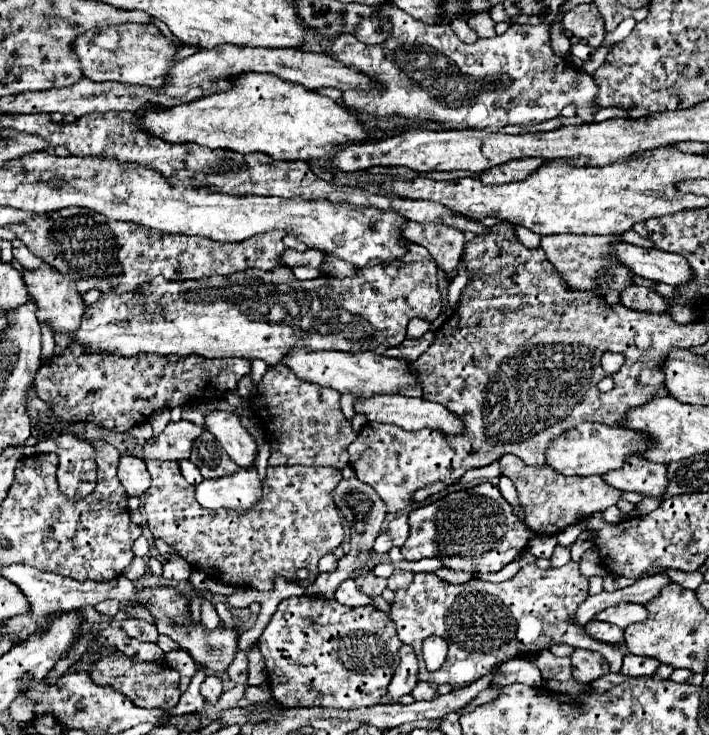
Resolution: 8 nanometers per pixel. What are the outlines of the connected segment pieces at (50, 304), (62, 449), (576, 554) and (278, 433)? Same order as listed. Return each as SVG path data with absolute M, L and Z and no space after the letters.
M44 264L38 270L24 272L22 278L24 278L24 284L28 286L28 294L36 300L36 306L38 306L38 310L36 310L38 322L50 326L58 350L68 348L74 342L74 334L80 328L80 320L82 320L82 314L84 314L82 296L76 290L76 282L70 276L60 274L58 270L54 270L48 264Z
M70 434L46 438L36 444L36 452L56 452L60 458L56 480L58 488L70 500L80 500L96 486L96 460L94 448L76 440Z
M585 541L582 543L578 543L578 542L574 543L570 547L571 560L575 561L575 562L580 562L585 551L592 547L593 547L592 541Z
M276 366L268 368L264 378L256 386L256 396L254 396L254 406L256 408L256 422L264 430L264 436L270 442L270 458L268 464L272 466L332 466L332 468L344 468L348 464L348 444L352 444L358 436L358 432L352 428L350 420L342 414L340 410L340 394L332 388L304 382L292 374L286 366Z

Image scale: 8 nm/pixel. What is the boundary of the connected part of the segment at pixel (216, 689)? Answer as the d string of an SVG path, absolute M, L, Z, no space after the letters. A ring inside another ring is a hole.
M214 674L206 676L206 680L202 682L202 688L200 688L200 692L202 692L202 696L204 696L206 700L210 700L210 702L214 704L214 702L218 700L220 692L222 692L222 680L220 680L220 678L216 678Z

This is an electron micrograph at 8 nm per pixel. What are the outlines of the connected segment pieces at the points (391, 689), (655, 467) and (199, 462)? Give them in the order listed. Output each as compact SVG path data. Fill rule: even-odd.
M402 646L400 648L400 666L394 672L394 678L388 686L388 696L392 700L398 700L406 694L410 694L414 690L414 686L418 684L418 660L416 654L410 646Z
M630 456L622 468L604 474L604 480L618 488L644 494L644 498L658 498L666 494L668 478L666 478L666 464L648 462L642 456Z
M210 432L200 434L200 438L196 438L196 442L192 444L190 462L200 468L204 478L220 478L238 470L236 462L232 462L232 458L224 454L224 448Z

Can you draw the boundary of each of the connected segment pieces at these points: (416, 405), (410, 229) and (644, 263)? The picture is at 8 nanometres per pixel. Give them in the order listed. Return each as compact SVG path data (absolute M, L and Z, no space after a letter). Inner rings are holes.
M400 394L372 396L364 402L356 402L354 410L366 414L366 418L370 422L394 424L394 426L400 426L402 430L408 430L408 432L418 432L418 430L430 428L430 430L440 430L444 434L464 434L464 422L460 422L460 418L456 418L456 414L452 414L444 406L440 406L436 402L428 402L424 398L410 398L410 396L400 396Z
M408 222L404 228L404 236L414 244L424 246L446 276L452 276L456 272L456 266L462 254L462 246L464 246L462 232L450 226L442 226L438 222L434 224Z
M616 242L616 258L620 258L620 262L624 262L624 266L628 266L634 274L654 282L680 286L692 278L692 270L680 254L658 248L640 248L634 244Z

